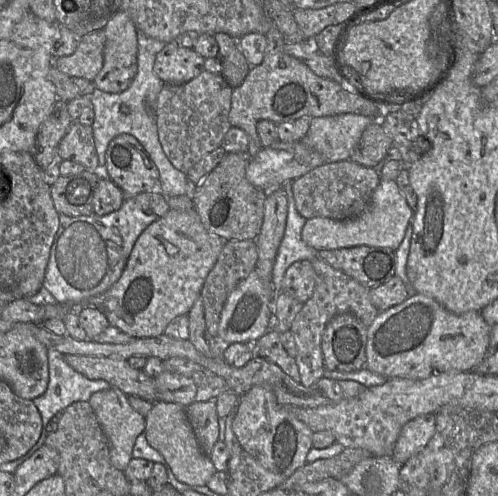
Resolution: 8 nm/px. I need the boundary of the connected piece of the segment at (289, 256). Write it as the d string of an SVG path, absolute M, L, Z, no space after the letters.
M291 184L284 186L288 198L288 213L284 236L275 258L272 272L272 286L274 292L281 292L282 282L286 270L295 262L312 260L318 251L308 246L301 237L302 228L306 223L296 209Z

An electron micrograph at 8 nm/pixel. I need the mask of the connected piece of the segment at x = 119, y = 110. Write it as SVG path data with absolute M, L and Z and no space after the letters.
M137 31L137 43L137 73L130 86L121 93L107 93L95 88L90 95L92 108L94 109L94 122L91 127L98 156L98 167L94 172L100 179L109 178L105 168L107 147L116 136L130 134L144 147L159 171L159 183L156 190L167 197L191 194L193 185L188 181L185 173L177 170L171 164L158 138L156 100L164 86L164 82L155 74L153 68L157 53L166 43L151 38L140 31Z

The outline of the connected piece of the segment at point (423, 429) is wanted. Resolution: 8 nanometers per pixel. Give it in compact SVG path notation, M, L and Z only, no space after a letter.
M435 414L421 415L407 422L394 445L393 460L401 465L406 463L428 444L435 429Z

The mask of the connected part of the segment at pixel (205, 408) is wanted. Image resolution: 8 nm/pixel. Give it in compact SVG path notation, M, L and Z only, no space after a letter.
M216 399L193 403L186 408L186 414L202 452L210 458L219 438Z

